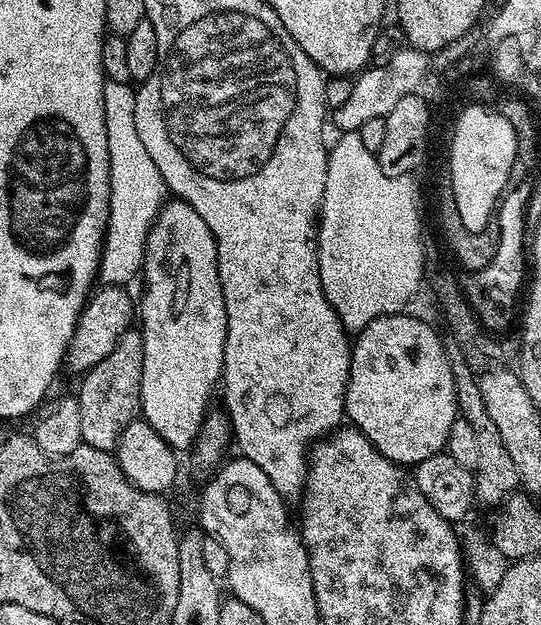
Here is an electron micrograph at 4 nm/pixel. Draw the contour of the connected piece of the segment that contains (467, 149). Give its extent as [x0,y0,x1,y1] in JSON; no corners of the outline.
[454,109,516,229]

